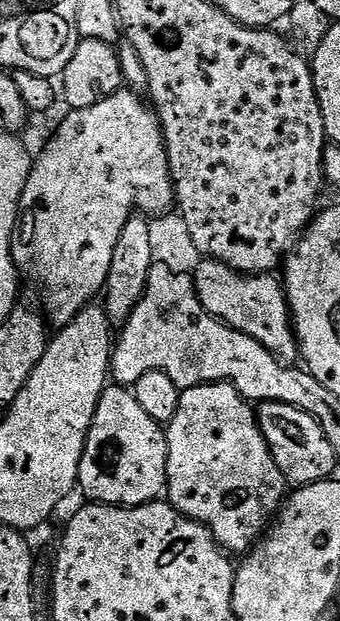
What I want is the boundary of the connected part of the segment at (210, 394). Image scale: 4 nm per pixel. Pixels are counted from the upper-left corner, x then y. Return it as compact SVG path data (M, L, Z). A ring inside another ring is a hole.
M227 381L196 385L181 390L179 409L165 434L167 439L167 500L184 517L206 525L218 545L230 554L248 554L269 529L271 518L281 509L287 497L287 482L275 463L257 425L254 406Z

